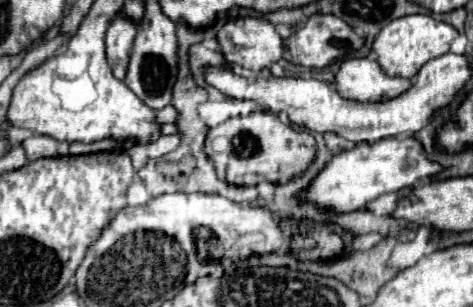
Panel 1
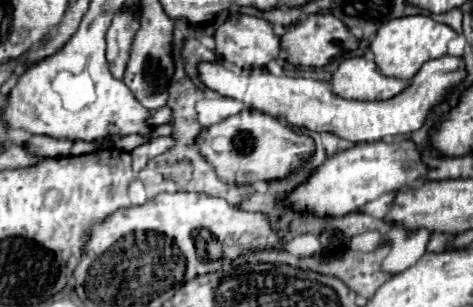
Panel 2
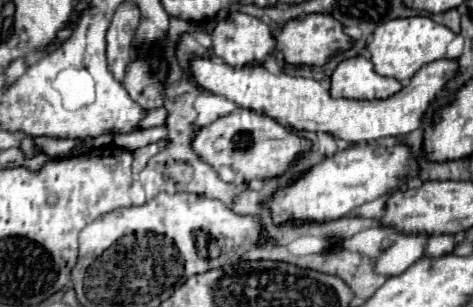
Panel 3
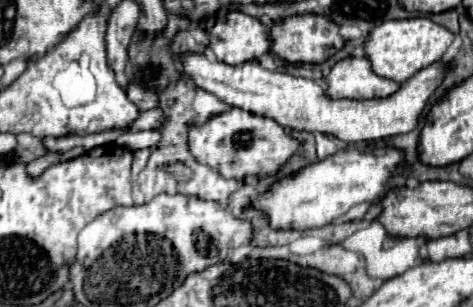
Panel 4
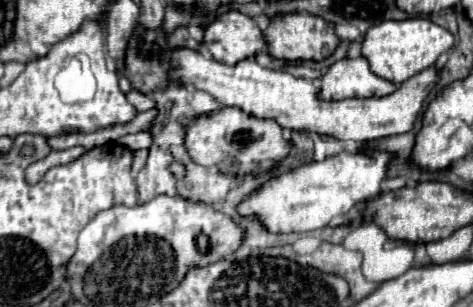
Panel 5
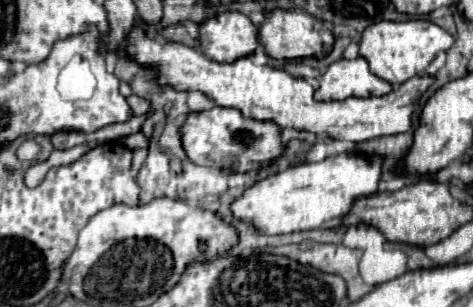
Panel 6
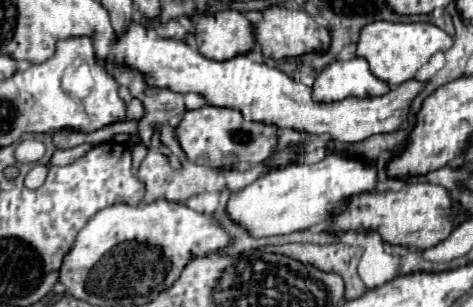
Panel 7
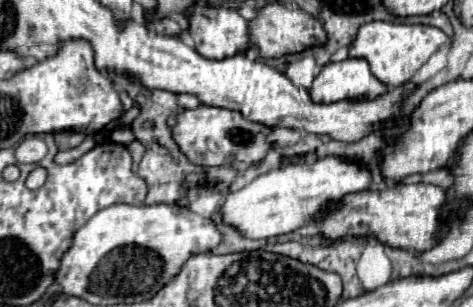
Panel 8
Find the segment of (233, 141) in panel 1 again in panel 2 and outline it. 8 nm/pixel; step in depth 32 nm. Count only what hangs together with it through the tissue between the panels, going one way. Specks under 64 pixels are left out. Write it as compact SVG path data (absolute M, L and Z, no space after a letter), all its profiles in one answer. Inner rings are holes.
M246 110L222 122L204 128L198 140L200 154L216 168L220 180L228 184L250 184L254 180L284 178L290 170L304 164L314 152L314 140L304 134L296 134L290 126L268 114ZM222 140L222 150L214 148L214 142Z

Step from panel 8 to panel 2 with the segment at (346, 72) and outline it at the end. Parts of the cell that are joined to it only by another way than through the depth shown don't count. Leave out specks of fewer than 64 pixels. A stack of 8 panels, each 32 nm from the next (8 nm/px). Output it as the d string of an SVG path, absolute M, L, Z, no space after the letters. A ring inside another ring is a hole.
M364 56L344 60L332 74L332 92L350 100L388 100L406 88L404 80L382 76Z

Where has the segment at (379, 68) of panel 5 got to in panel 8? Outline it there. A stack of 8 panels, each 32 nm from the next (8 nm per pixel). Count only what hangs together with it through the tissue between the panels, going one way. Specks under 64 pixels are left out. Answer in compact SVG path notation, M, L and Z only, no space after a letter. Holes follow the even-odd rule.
M372 22L362 24L358 28L356 38L350 44L348 56L352 58L364 58L370 64L372 74L382 82L390 84L390 88L402 86L414 72L420 70L422 64L428 62L432 52L438 50L440 44L448 42L448 36L434 28L434 26L422 26L422 24L390 24L390 22Z

